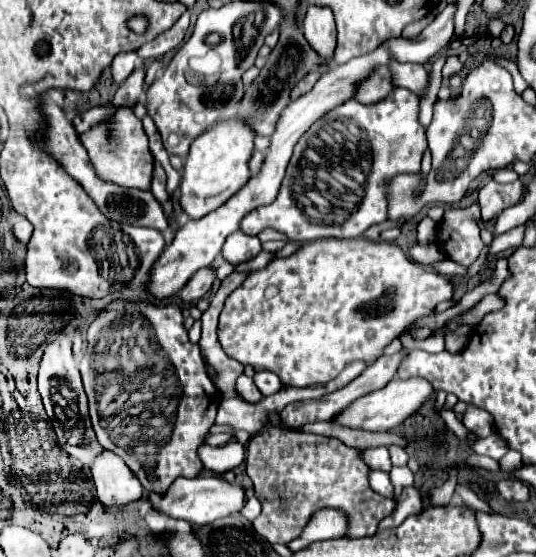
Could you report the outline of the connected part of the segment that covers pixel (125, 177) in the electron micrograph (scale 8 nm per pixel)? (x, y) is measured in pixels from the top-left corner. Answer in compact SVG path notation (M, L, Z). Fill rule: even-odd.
M117 106L111 116L101 120L99 124L91 126L87 132L79 134L81 144L89 152L89 158L101 176L109 178L115 184L123 186L135 186L147 190L151 188L152 173L154 169L154 158L149 150L149 140L145 134L141 120L135 118L131 108ZM111 148L111 150L107 150Z

